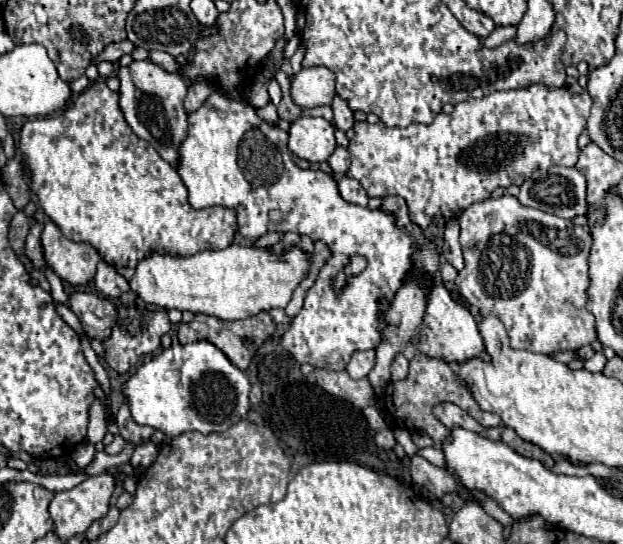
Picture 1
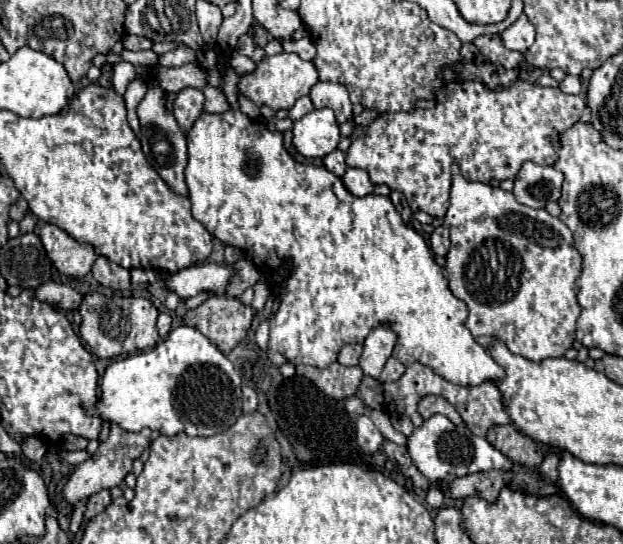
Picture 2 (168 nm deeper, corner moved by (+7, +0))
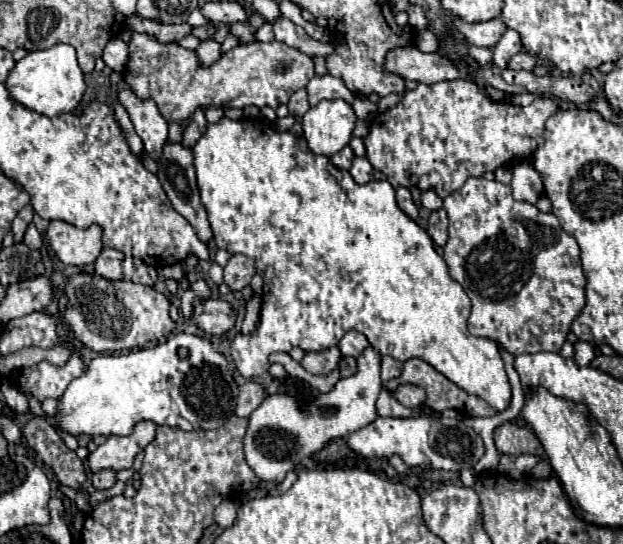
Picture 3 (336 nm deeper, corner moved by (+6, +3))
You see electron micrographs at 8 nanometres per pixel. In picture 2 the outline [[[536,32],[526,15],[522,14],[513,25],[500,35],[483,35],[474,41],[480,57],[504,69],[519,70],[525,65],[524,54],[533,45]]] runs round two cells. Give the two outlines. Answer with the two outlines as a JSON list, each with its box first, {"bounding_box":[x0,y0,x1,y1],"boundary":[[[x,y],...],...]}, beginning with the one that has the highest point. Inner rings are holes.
[{"bounding_box":[500,14,535,54],"boundary":[[[524,14],[500,34],[501,42],[505,48],[524,54],[533,45],[535,36],[534,25]]]},{"bounding_box":[474,35,525,70],"boundary":[[[483,35],[475,39],[474,44],[479,49],[480,57],[493,62],[494,66],[519,70],[525,65],[524,53],[505,48],[500,35]]]}]

